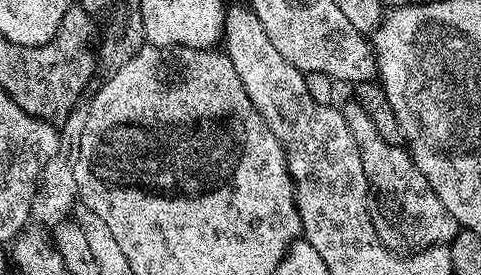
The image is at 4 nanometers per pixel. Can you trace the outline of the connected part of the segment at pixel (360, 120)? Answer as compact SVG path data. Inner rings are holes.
M348 101L342 104L341 110L361 153L361 165L373 200L371 220L375 226L375 238L400 257L416 255L418 251L436 245L450 244L461 230L459 222L451 216L449 209L445 209L445 205L441 205L441 197L433 193L429 181L425 181L421 169L417 169L411 159L411 152L402 146L389 145L389 141L380 137L369 113L365 113L359 103Z

